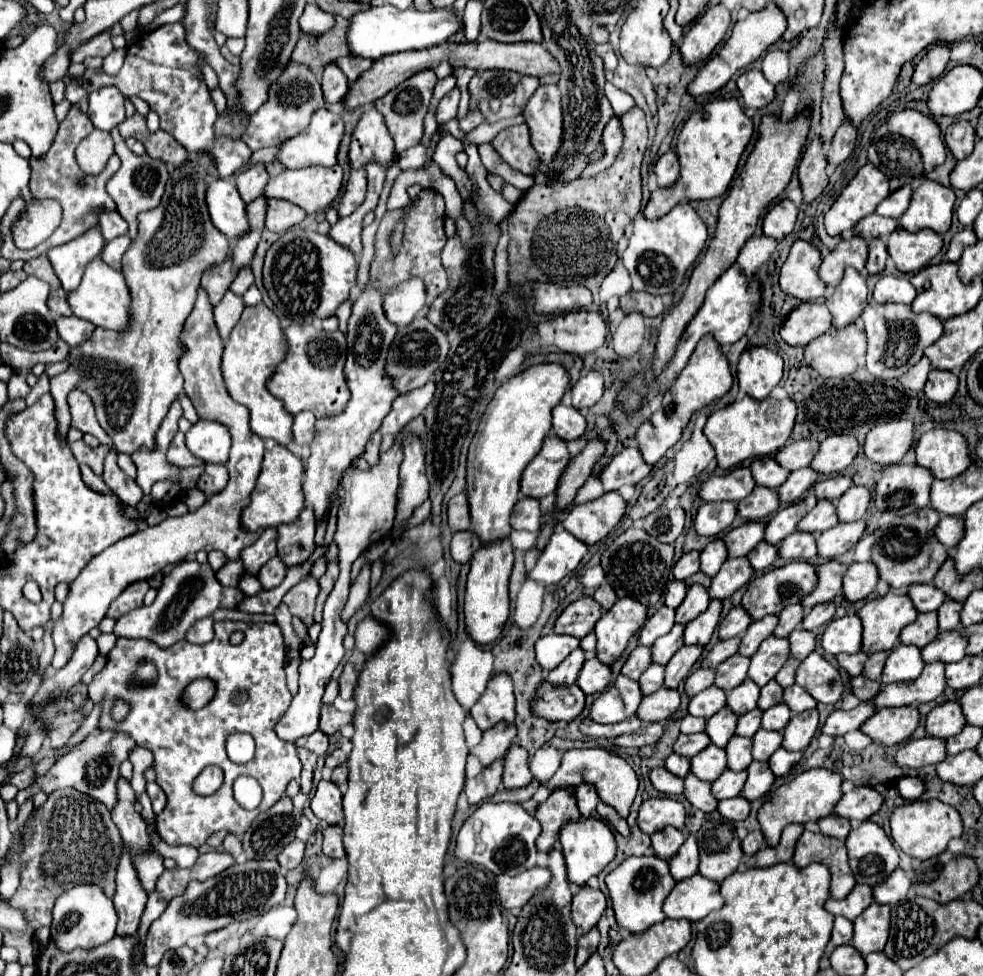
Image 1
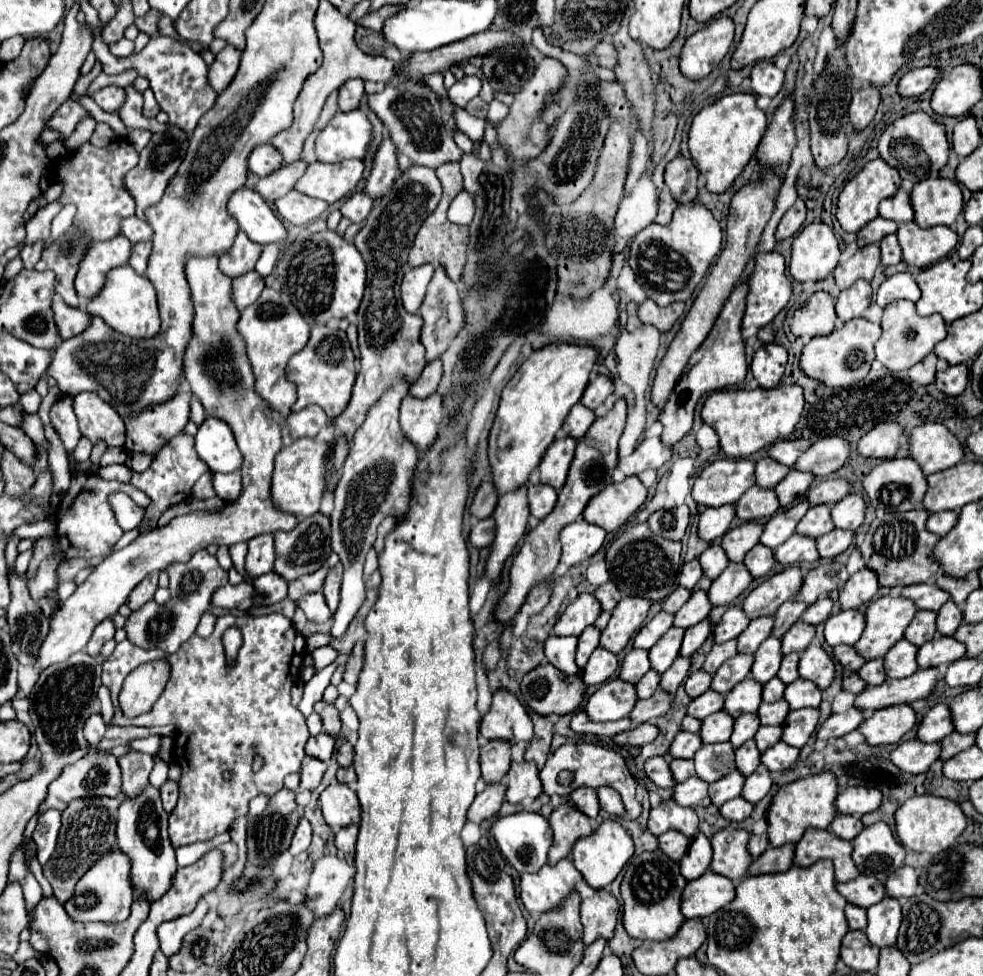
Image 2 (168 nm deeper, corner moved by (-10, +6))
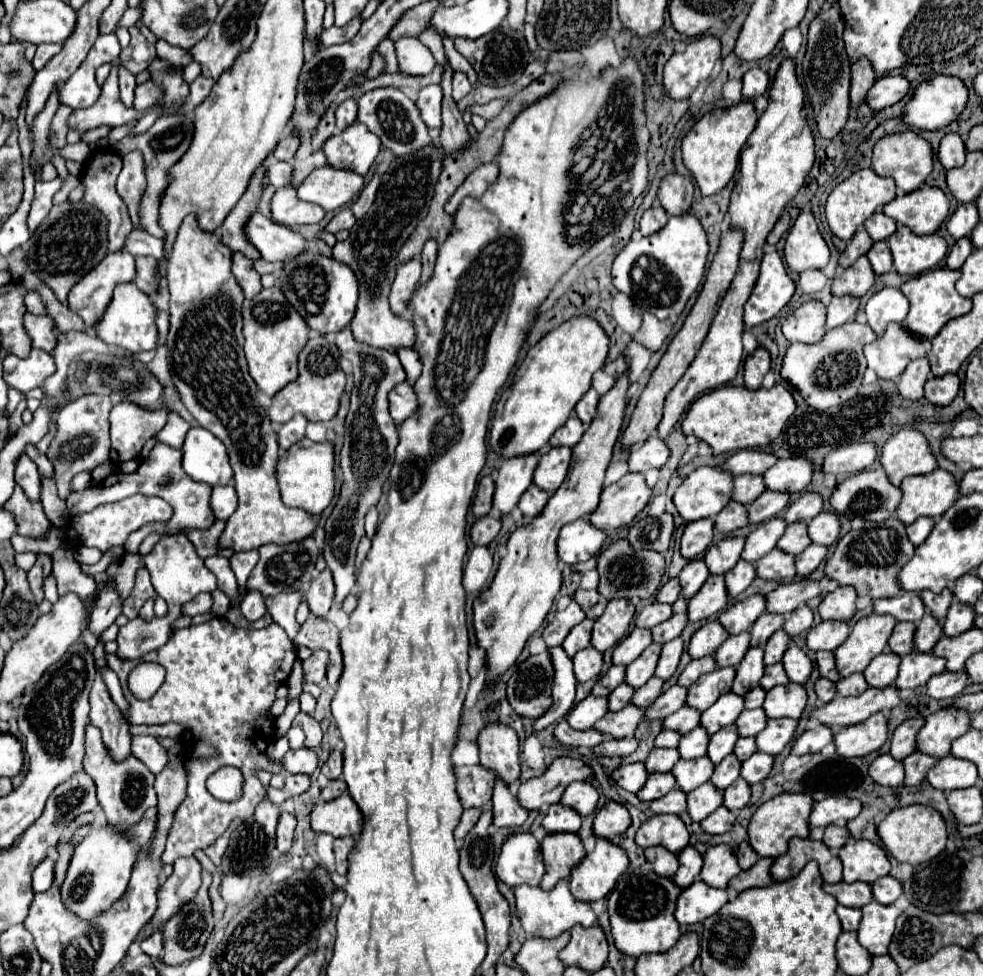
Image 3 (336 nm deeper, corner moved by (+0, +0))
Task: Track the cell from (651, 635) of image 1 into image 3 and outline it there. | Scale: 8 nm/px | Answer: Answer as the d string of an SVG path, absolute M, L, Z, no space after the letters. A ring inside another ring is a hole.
M634 628L616 648L612 654L612 662L614 664L624 664L628 666L630 662L634 662L644 650L646 646L652 644L652 632L648 628Z

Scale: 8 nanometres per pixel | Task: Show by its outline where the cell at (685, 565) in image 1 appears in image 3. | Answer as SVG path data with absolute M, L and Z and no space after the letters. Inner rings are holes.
M670 578L670 580L668 580L664 586L662 586L662 590L658 592L658 596L656 596L656 602L674 604L674 602L676 602L676 598L680 596L680 592L682 592L680 580L678 580L678 578Z

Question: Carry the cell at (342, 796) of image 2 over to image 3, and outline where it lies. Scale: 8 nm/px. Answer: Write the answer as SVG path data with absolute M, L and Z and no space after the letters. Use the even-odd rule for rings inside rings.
M348 794L330 802L318 802L310 818L314 832L326 832L334 838L358 836L362 830L362 814Z

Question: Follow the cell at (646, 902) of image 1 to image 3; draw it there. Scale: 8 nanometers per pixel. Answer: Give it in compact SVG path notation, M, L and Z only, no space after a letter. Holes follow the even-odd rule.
M650 866L626 870L608 896L610 926L616 948L634 958L640 954L666 952L672 948L680 938L680 926L674 918L678 894L680 888L670 878L658 876Z

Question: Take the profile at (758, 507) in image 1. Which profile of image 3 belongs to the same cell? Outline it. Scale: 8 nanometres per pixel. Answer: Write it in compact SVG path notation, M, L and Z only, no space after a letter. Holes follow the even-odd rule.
M730 502L728 506L724 506L724 510L716 516L716 520L714 520L714 526L716 526L716 530L720 530L720 532L724 532L724 534L728 534L728 532L732 532L732 530L736 530L736 528L742 528L742 526L746 526L750 520L748 520L748 508L744 506L744 504L740 504L740 502Z

